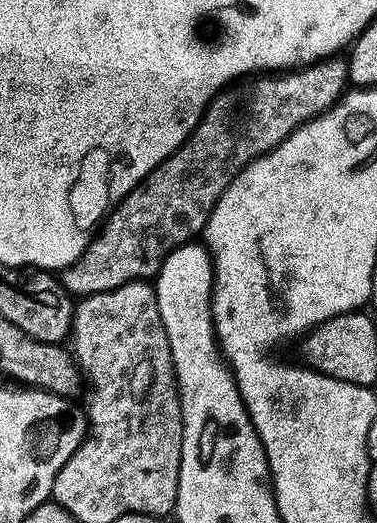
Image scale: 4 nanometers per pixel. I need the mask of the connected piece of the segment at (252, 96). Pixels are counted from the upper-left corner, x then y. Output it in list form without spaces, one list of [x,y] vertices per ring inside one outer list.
[[[331,57],[285,73],[262,73],[219,91],[181,147],[116,204],[86,252],[61,272],[63,289],[83,297],[107,293],[134,280],[153,280],[168,255],[205,232],[216,201],[253,159],[279,147],[302,123],[324,114],[347,87],[347,60]]]

